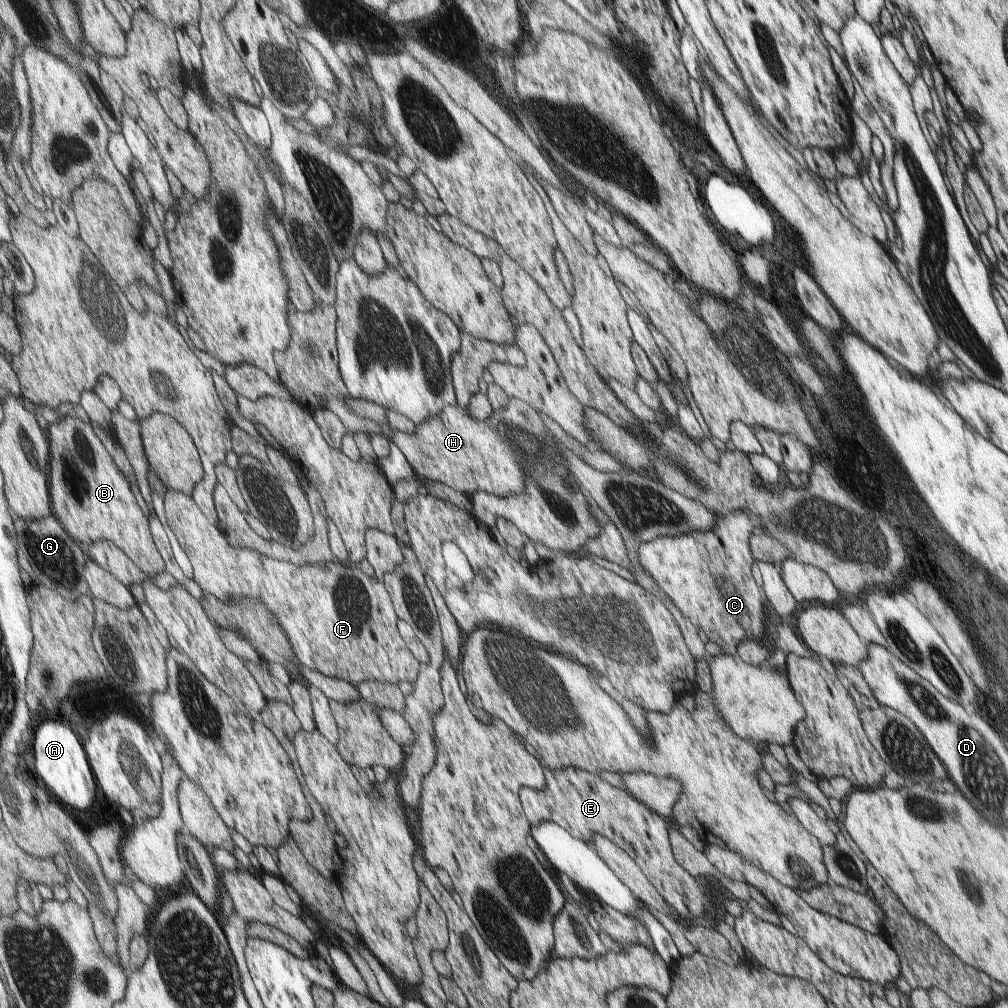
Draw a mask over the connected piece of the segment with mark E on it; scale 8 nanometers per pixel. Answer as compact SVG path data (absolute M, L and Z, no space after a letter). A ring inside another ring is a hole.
M568 767L545 769L544 773L545 786L541 790L521 788L519 794L523 812L531 824L555 823L564 827L570 835L589 842L589 845L593 837L604 836L636 861L676 916L681 916L687 922L688 918L703 917L705 896L693 877L675 862L667 838L667 824L660 815L593 772Z

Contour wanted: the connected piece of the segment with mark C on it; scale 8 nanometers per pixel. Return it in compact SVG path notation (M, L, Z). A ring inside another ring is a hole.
M735 511L734 513L729 513L728 515L717 515L716 513L713 513L716 516L716 526L709 531L708 533L689 533L686 535L675 535L673 537L655 537L651 539L649 542L644 542L641 543L638 546L638 564L642 568L643 571L645 571L654 581L655 584L663 591L663 594L679 609L679 612L681 614L687 616L687 618L696 626L696 628L701 628L703 632L705 633L705 636L713 642L713 644L717 644L719 648L721 648L722 654L729 655L732 657L737 656L736 654L736 646L740 645L741 641L745 641L746 639L749 638L754 638L755 641L757 641L762 635L766 634L765 630L765 621L766 621L766 616L765 616L765 611L766 611L766 605L768 602L766 601L765 598L765 591L764 591L764 586L761 586L761 582L757 582L757 578L753 578L753 556L751 556L751 548L749 548L749 536L753 536L753 533L756 532L757 530L761 530L762 523L760 522L760 519L758 517L755 517L751 513L747 513L746 511Z

